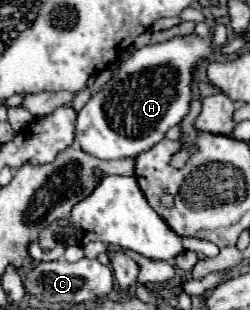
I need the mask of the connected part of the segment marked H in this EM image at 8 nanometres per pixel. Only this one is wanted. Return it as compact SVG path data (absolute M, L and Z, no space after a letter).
M213 34L209 38L187 36L173 38L163 44L149 44L135 50L129 56L129 60L121 64L119 72L81 108L77 124L77 142L81 150L95 158L133 158L141 150L149 150L149 146L155 146L165 136L165 132L187 114L191 100L189 84L193 80L193 70L203 58L207 58L213 52L211 40Z

